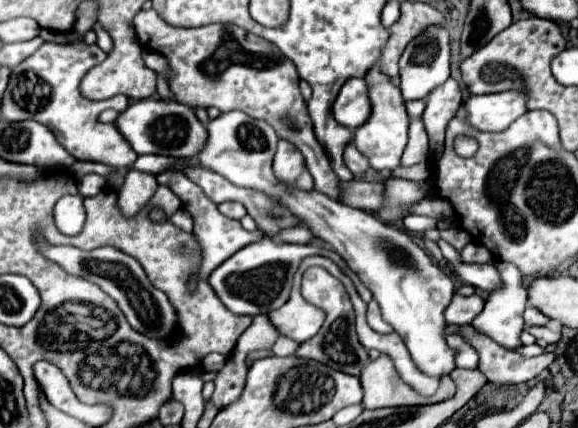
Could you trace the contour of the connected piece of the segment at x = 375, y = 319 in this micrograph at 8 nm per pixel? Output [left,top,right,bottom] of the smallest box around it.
[367,300,393,334]

